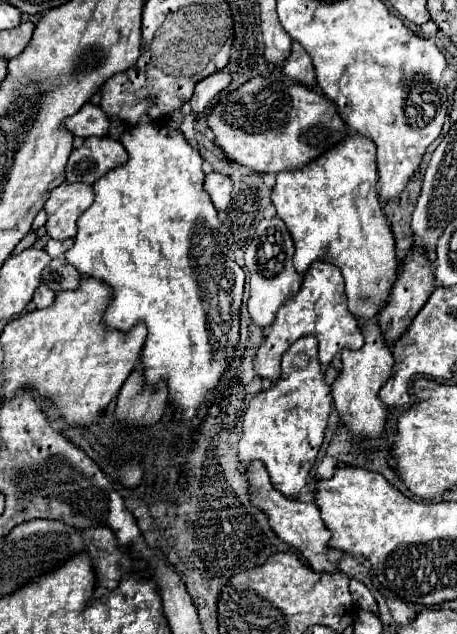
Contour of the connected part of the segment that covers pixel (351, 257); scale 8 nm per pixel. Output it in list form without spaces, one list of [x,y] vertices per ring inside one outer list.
[[[349,136],[319,160],[307,164],[307,168],[295,172],[279,172],[277,182],[271,192],[271,200],[277,208],[277,216],[285,222],[295,244],[295,268],[303,276],[315,260],[331,262],[341,268],[345,278],[345,292],[349,300],[349,310],[357,320],[375,318],[387,304],[387,296],[397,278],[397,256],[395,238],[387,216],[381,212],[383,204],[377,196],[377,164],[375,164],[375,144],[363,136]]]

